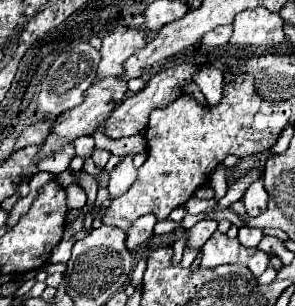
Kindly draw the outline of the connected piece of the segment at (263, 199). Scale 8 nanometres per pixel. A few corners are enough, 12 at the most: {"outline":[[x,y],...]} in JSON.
{"outline":[[255,180],[245,196],[245,212],[265,212],[267,194],[261,180]]}

